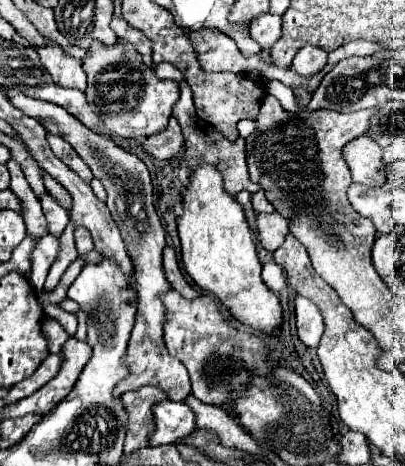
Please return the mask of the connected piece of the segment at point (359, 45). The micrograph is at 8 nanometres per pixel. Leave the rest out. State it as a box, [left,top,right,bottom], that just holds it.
[310,41,384,91]

